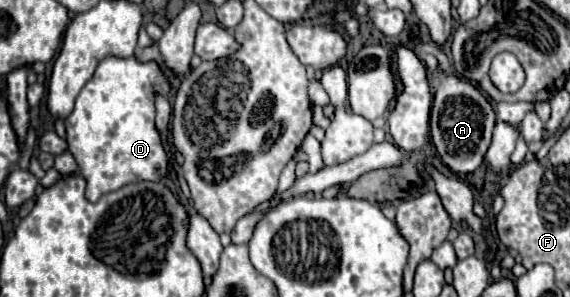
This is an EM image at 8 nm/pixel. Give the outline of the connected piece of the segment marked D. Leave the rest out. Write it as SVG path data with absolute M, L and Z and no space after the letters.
M109 55L99 63L95 75L79 93L75 101L75 109L65 117L65 139L71 155L77 161L79 173L87 181L85 197L91 203L95 203L101 195L117 191L129 183L165 181L169 173L169 159L161 143L161 135L155 127L155 97L157 95L169 97L169 91L171 91L171 83L157 61L139 61L137 55L131 57Z

